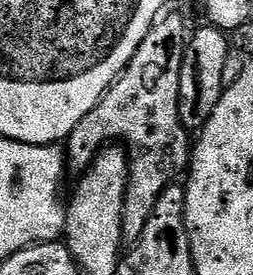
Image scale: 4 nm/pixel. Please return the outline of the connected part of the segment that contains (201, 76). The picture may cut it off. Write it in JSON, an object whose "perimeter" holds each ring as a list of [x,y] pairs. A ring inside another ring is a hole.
{"perimeter":[[[203,24],[203,29],[198,29],[189,34],[186,50],[184,51],[184,63],[180,67],[180,119],[188,131],[200,131],[212,119],[212,111],[216,111],[216,103],[220,103],[222,90],[225,89],[224,79],[228,76],[226,64],[232,54],[232,41],[223,30],[216,25]]]}

